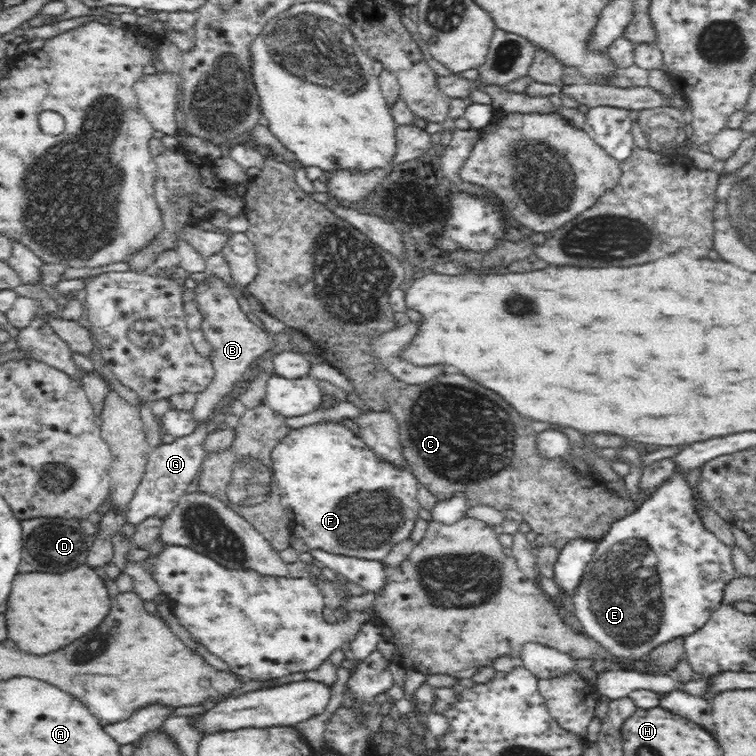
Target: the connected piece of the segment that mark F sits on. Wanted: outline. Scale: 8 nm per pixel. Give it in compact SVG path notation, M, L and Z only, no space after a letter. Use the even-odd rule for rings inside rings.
M325 422L304 426L296 430L292 429L290 434L280 440L274 447L270 455L273 462L272 478L278 483L279 503L285 515L289 518L289 526L293 534L300 536L311 549L322 550L334 555L380 561L382 558L386 558L386 554L388 554L396 544L400 544L402 540L410 538L410 532L412 532L412 528L414 528L414 524L416 524L416 518L420 518L418 516L420 504L417 500L419 480L414 477L409 469L400 469L400 467L396 467L379 459L374 454L374 451L370 450L370 448L364 444L364 441L360 440L352 430L349 430L342 423Z

